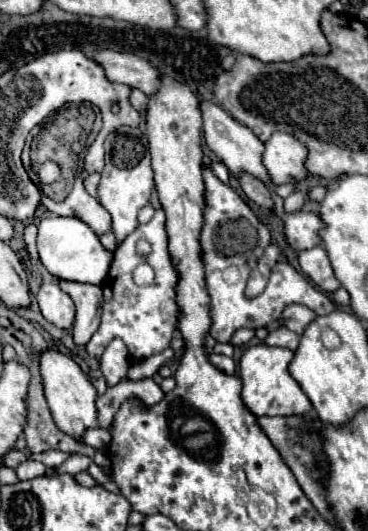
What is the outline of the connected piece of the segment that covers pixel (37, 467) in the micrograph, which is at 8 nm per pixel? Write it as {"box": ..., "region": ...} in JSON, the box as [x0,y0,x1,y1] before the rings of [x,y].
{"box":[16,460,48,480],"region":[[[26,460],[16,470],[20,480],[34,480],[38,476],[44,476],[46,472],[48,472],[48,468],[42,462],[36,462],[36,460]]]}

